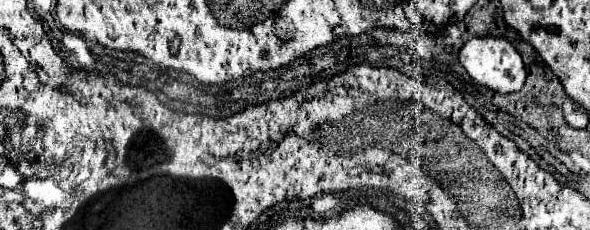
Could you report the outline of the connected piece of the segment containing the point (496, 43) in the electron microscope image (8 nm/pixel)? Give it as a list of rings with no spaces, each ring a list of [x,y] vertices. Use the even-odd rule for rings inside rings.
[[[473,37],[473,39],[465,41],[465,45],[461,47],[459,61],[467,69],[467,73],[471,75],[473,81],[477,81],[479,85],[483,85],[483,87],[487,87],[487,89],[491,89],[495,93],[507,95],[507,93],[519,91],[523,87],[523,83],[525,83],[525,65],[521,61],[521,55],[505,39]]]

